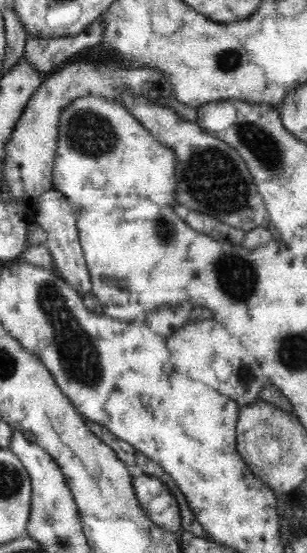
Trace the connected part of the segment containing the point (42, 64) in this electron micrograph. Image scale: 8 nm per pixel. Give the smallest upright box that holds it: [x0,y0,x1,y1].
[24,16,103,80]

